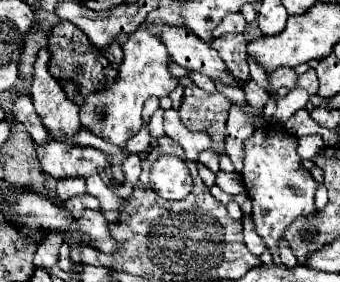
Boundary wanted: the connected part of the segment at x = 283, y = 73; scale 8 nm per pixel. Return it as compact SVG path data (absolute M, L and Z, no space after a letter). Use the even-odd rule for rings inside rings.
M278 67L274 71L268 71L266 75L268 75L268 81L270 81L270 89L268 89L270 97L274 97L280 87L288 87L288 89L296 87L298 75L292 69L288 69L288 67Z

